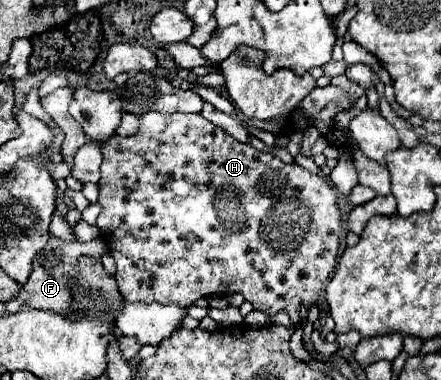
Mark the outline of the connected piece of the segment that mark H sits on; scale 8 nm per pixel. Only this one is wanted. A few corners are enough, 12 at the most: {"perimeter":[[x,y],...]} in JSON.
{"perimeter":[[200,113],[102,143],[126,303],[318,301],[338,193]]}

